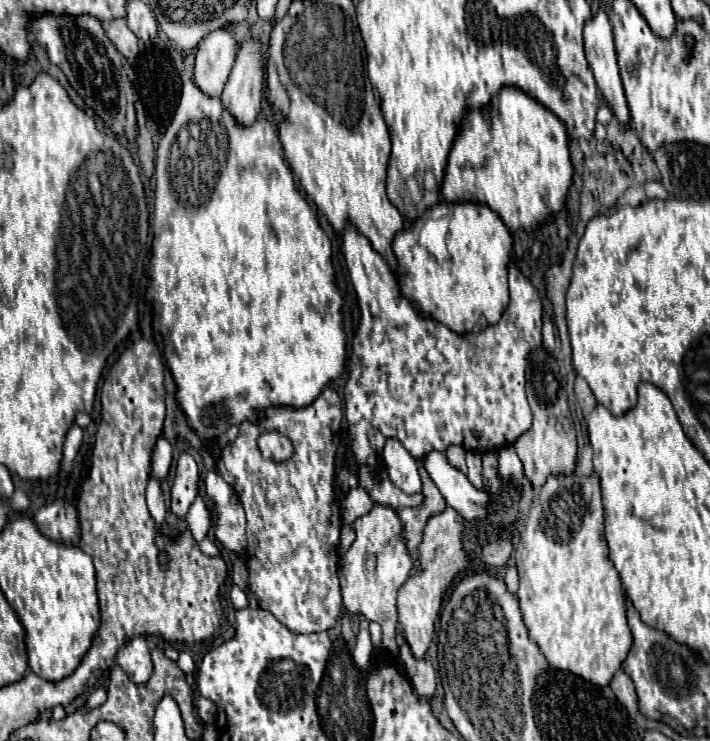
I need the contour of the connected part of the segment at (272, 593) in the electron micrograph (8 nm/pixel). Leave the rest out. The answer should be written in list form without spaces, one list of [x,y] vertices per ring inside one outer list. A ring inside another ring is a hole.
[[[324,388],[322,394],[304,408],[268,406],[258,422],[242,422],[238,438],[222,448],[218,474],[236,490],[246,512],[246,536],[248,536],[248,588],[256,596],[262,610],[272,612],[278,622],[296,634],[324,632],[336,626],[342,608],[340,580],[338,580],[338,546],[340,546],[340,508],[334,500],[334,458],[340,444],[342,426],[342,400],[332,388]],[[262,430],[292,432],[292,458],[284,462],[268,460],[260,454],[256,438]]]

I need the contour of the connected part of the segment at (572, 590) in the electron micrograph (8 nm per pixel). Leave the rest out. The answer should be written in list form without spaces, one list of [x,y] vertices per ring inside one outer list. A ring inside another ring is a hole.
[[[576,472],[572,476],[550,476],[540,490],[538,502],[530,508],[522,542],[516,548],[516,568],[520,574],[520,588],[516,596],[530,638],[538,644],[554,668],[580,676],[596,686],[610,684],[614,672],[626,660],[632,642],[626,622],[622,582],[608,556],[608,544],[602,528],[604,514],[596,474],[590,478],[578,476]]]

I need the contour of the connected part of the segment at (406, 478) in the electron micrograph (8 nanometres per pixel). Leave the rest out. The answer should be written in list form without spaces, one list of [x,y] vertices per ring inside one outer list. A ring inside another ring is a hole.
[[[388,440],[386,442],[386,472],[394,486],[398,486],[406,494],[418,494],[422,492],[422,480],[418,474],[418,464],[412,458],[412,454],[398,442]]]

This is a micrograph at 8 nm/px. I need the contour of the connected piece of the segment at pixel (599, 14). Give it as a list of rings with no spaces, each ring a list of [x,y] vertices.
[[[598,8],[592,14],[592,18],[584,24],[584,50],[588,64],[594,72],[598,90],[604,94],[610,110],[618,116],[620,124],[628,124],[630,112],[626,106],[626,98],[618,74],[612,26],[602,8]]]

